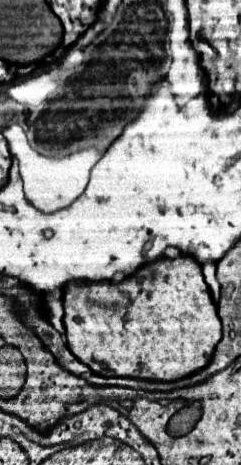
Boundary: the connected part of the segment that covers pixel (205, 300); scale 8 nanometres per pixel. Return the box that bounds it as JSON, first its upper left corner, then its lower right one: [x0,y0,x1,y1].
[63,256,221,380]

